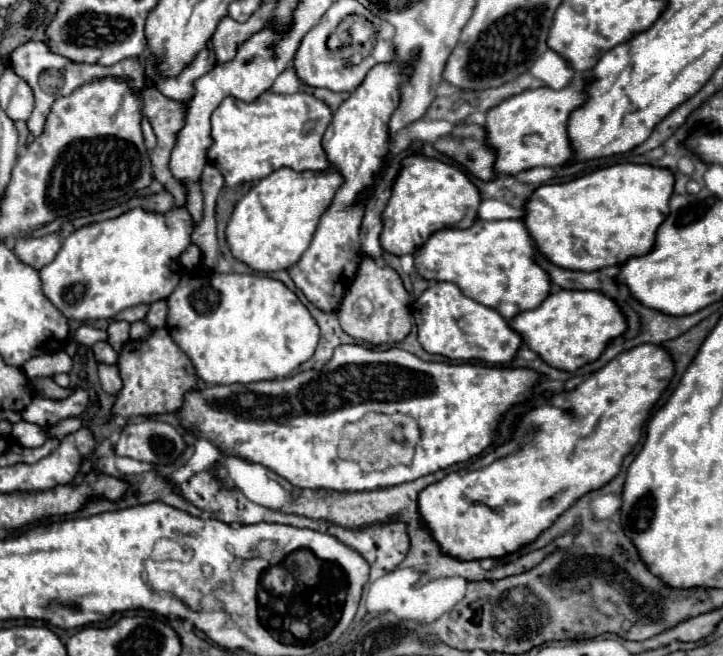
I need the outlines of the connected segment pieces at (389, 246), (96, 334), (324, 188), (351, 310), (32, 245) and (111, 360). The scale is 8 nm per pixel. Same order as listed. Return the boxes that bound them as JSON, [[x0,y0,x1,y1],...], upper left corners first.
[[381,154,479,256],[73,324,107,346],[225,168,343,272],[337,258,411,344],[13,234,61,270],[95,342,117,364]]

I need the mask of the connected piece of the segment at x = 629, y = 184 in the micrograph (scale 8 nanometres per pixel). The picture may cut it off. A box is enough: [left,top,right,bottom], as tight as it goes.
[523,164,675,272]

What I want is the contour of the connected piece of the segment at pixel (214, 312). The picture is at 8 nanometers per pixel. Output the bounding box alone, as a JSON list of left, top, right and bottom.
[167,274,319,384]

